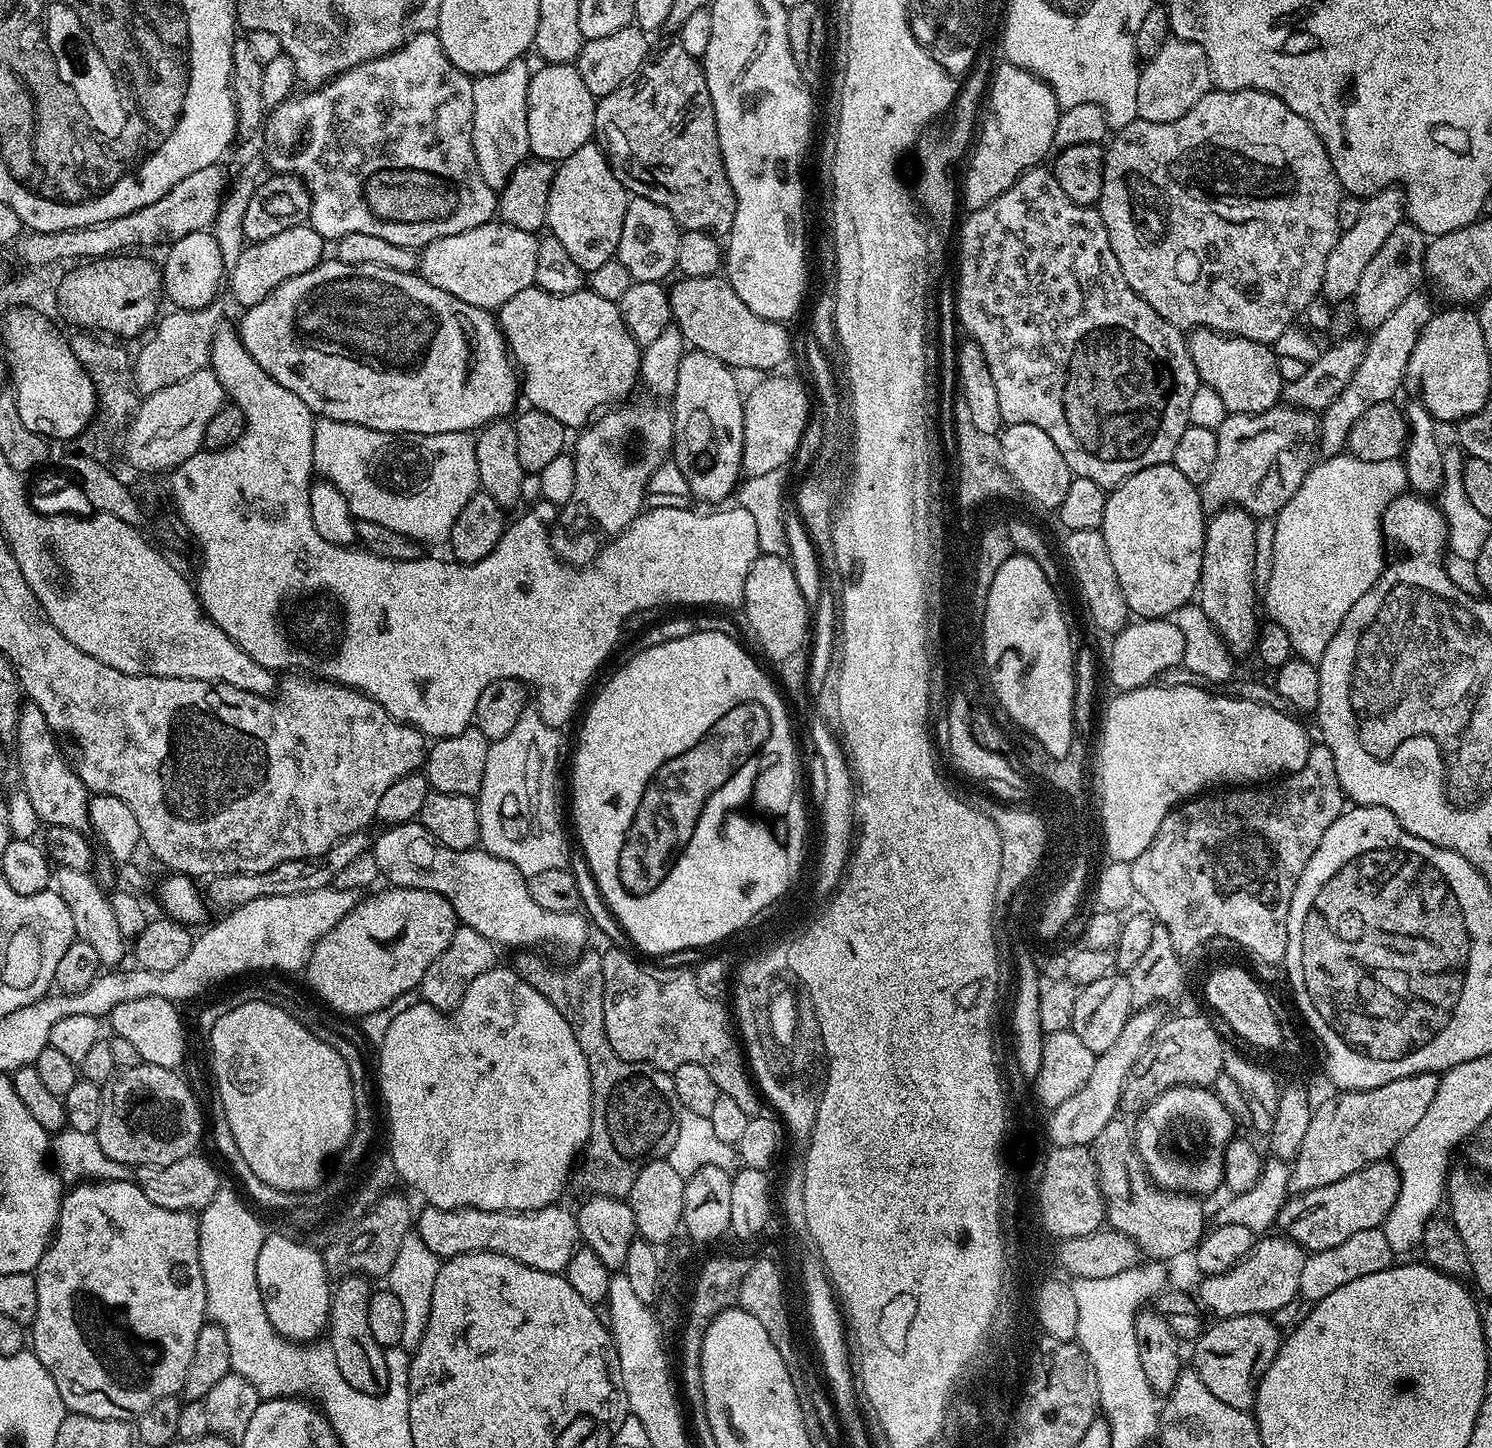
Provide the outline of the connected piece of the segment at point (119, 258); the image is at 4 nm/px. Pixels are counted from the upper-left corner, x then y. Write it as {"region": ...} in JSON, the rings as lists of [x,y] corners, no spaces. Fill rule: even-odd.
{"region":[[[117,254],[102,256],[99,260],[80,262],[75,265],[66,278],[62,278],[62,302],[64,319],[68,316],[78,318],[81,323],[101,324],[133,328],[144,324],[146,318],[155,321],[156,295],[161,295],[159,285],[148,284],[158,272],[158,264],[147,260],[144,254]]]}

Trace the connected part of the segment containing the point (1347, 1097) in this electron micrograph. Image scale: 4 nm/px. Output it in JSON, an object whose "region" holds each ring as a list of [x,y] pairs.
{"region":[[[1423,1072],[1361,1092],[1340,1090],[1335,1093],[1337,1096],[1317,1103],[1310,1126],[1302,1137],[1302,1146],[1290,1164],[1291,1191],[1299,1194],[1318,1186],[1330,1186],[1330,1182],[1338,1182],[1338,1178],[1346,1178],[1367,1164],[1389,1159],[1398,1142],[1402,1142],[1402,1138],[1414,1130],[1422,1114],[1426,1114],[1439,1085],[1437,1073]]]}

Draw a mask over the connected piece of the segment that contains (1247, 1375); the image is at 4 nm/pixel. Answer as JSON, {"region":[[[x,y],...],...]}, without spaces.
{"region":[[[1246,1314],[1245,1316],[1225,1316],[1217,1319],[1216,1324],[1212,1324],[1203,1329],[1200,1335],[1195,1337],[1192,1348],[1191,1367],[1195,1368],[1198,1378],[1202,1378],[1202,1383],[1218,1398],[1221,1402],[1226,1402],[1226,1406],[1235,1408],[1251,1409],[1256,1403],[1256,1388],[1260,1385],[1260,1379],[1266,1374],[1270,1362],[1278,1354],[1282,1343],[1282,1332],[1276,1329],[1275,1319],[1267,1315]]]}

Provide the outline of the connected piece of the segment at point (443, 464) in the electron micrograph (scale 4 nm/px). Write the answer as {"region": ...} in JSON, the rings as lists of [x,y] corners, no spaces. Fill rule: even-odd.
{"region":[[[323,418],[316,420],[314,430],[314,454],[312,455],[311,467],[320,471],[319,475],[323,479],[330,480],[346,498],[350,506],[352,516],[356,520],[369,520],[378,522],[381,526],[386,526],[390,530],[398,530],[398,534],[406,534],[410,538],[420,541],[425,546],[431,546],[435,540],[447,541],[452,532],[454,522],[458,522],[458,514],[462,514],[462,506],[470,502],[470,498],[480,488],[480,475],[478,474],[478,462],[476,461],[476,442],[469,433],[451,432],[450,434],[426,434],[425,436],[409,436],[407,434],[397,435],[394,432],[379,432],[370,430],[361,424],[343,424],[337,420],[326,420]]]}

